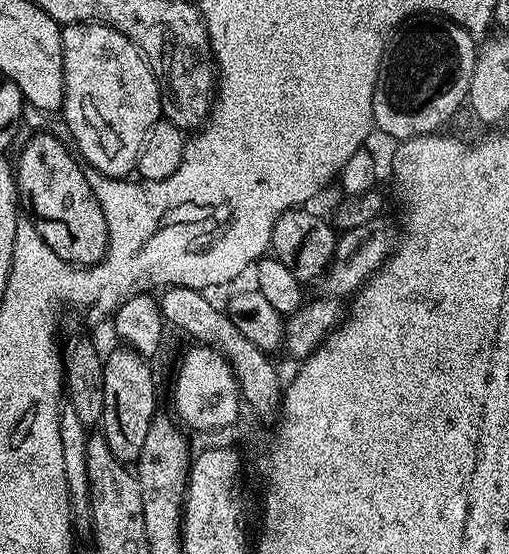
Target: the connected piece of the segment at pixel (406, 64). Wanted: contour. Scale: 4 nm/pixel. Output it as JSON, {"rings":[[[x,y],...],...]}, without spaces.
{"rings":[[[418,16],[407,20],[386,40],[382,63],[378,69],[376,88],[372,96],[372,112],[377,133],[405,140],[441,131],[442,126],[467,101],[476,57],[476,38],[450,18]]]}

